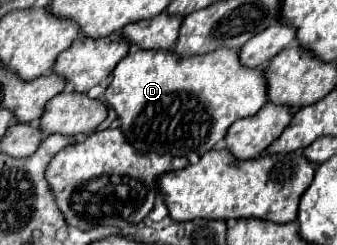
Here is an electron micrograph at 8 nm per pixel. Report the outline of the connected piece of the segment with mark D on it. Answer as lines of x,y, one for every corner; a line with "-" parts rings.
133,49
115,67
105,103
117,111
123,121
121,131
137,151
205,153
225,137
237,119
255,115
267,103
267,81
261,67
241,65
239,51
213,51
213,55
177,59
173,49

